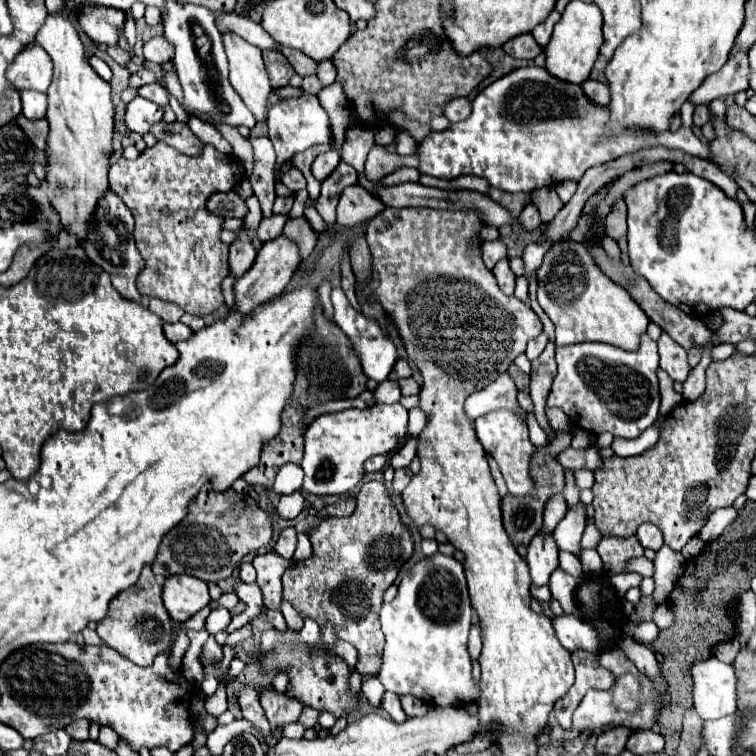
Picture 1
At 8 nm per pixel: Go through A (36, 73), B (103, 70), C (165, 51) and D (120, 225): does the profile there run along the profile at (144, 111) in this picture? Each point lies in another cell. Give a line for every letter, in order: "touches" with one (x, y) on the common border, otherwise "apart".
A: apart
B: apart
C: apart
D: apart

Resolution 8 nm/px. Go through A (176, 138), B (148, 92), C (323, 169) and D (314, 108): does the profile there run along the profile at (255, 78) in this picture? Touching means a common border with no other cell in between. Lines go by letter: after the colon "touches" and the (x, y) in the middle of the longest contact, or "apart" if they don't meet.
A: apart
B: apart
C: apart
D: touches (266, 114)

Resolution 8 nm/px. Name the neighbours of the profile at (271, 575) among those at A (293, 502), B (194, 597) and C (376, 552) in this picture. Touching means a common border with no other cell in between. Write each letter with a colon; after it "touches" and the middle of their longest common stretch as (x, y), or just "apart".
A: apart
B: apart
C: touches (281, 579)

